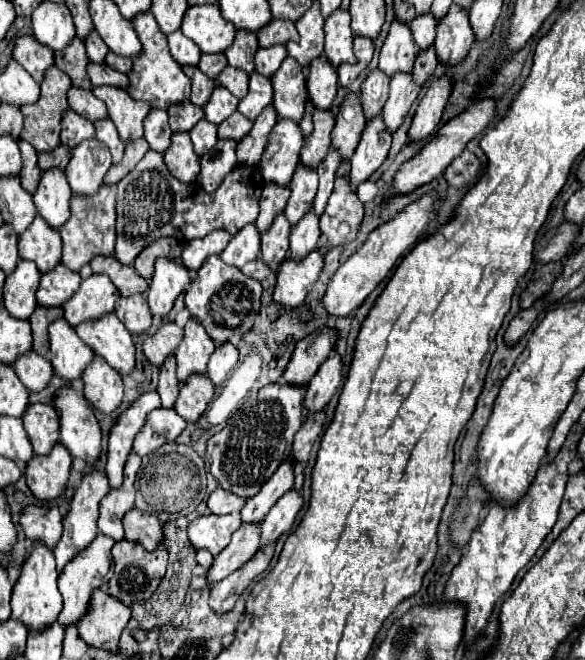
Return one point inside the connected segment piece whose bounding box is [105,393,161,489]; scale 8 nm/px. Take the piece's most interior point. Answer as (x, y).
(129, 423)

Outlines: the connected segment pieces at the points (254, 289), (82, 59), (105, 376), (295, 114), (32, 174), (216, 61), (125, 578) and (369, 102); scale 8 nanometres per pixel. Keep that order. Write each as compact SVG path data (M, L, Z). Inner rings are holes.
M213 255L201 265L197 277L187 289L185 307L189 309L191 317L201 319L201 325L215 341L215 345L225 345L225 341L233 341L235 335L243 335L253 329L255 317L261 309L261 293L263 287L257 279L243 275L237 271L237 267L225 265L217 255Z
M75 37L73 43L67 49L55 53L55 65L71 77L75 87L85 89L85 91L93 89L89 75L87 75L89 59L87 59L87 53L85 53L85 43L79 37Z
M95 357L95 361L83 373L85 397L87 401L105 415L113 413L123 401L123 379L105 361Z
M287 57L283 65L277 69L277 73L271 77L271 83L275 89L273 107L279 113L279 117L301 123L307 103L305 73L301 65L293 61L293 57Z
M19 141L19 149L21 149L21 159L23 159L23 169L21 169L21 185L27 193L35 193L39 179L41 179L41 169L37 165L37 151L27 143L27 141Z
M215 53L215 55L203 55L199 65L197 65L207 77L217 79L217 75L227 67L227 57L223 53Z
M119 541L113 545L113 563L115 563L115 575L109 581L109 595L119 599L125 605L131 605L133 601L145 601L149 599L155 591L157 585L161 583L161 577L165 577L165 567L167 567L167 551L157 549L157 551L145 551L141 545L133 541Z
M375 69L361 85L361 105L367 121L381 115L387 95L389 95L389 77L379 69Z

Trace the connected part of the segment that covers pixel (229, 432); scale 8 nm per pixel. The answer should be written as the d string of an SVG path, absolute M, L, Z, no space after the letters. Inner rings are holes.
M285 381L259 389L257 399L245 399L229 417L225 429L207 441L211 473L223 489L251 499L259 493L273 471L289 459L293 437L305 419L305 389L307 385L285 385Z

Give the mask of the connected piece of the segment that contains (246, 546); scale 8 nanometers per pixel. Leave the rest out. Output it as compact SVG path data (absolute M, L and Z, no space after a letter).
M241 525L231 543L215 557L209 569L209 583L217 583L247 563L261 545L261 525Z

